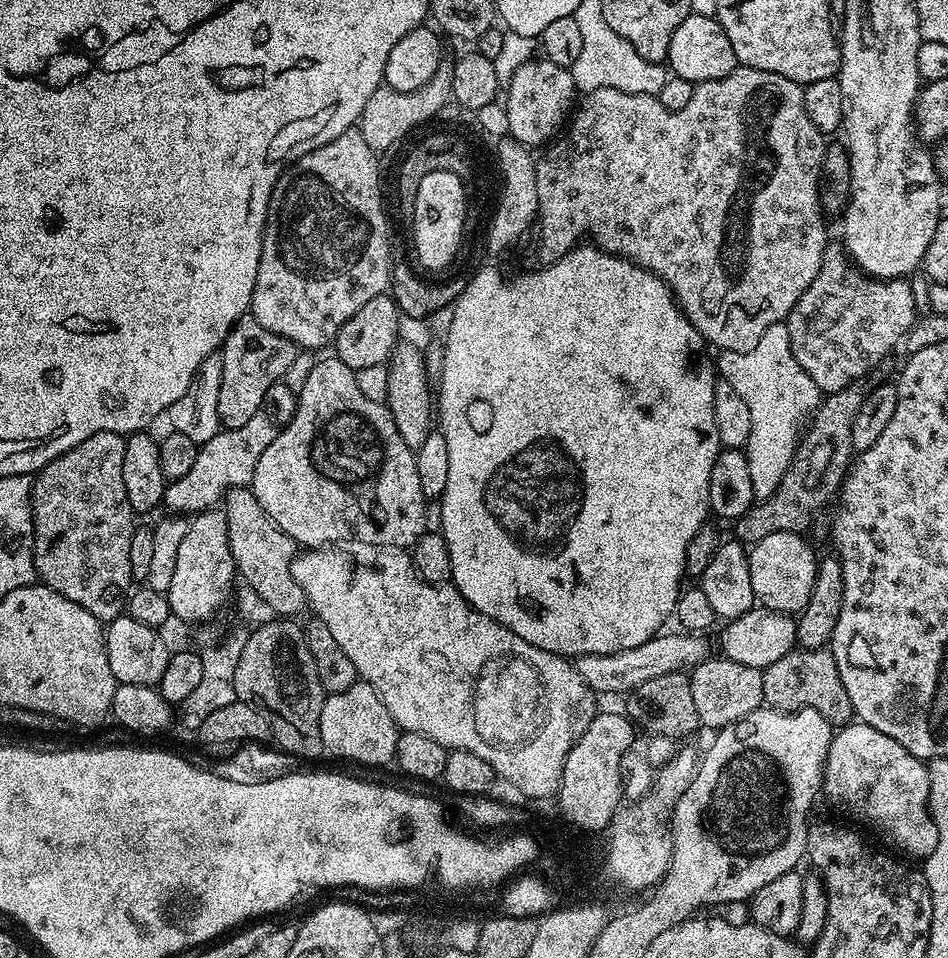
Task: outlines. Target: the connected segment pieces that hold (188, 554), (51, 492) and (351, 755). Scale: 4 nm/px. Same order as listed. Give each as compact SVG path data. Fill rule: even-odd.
M219 507L195 513L188 520L186 538L182 538L174 566L174 578L170 578L166 593L173 617L188 624L200 624L210 619L223 606L232 588L232 579L235 581L237 576L234 554L230 554L226 514Z
M99 432L86 442L78 442L35 473L32 482L32 557L39 583L78 602L101 622L117 620L126 608L126 593L133 587L130 570L130 538L137 521L126 498L122 482L122 457L126 454L125 437L119 432Z
M358 682L350 686L350 690L325 695L320 725L325 749L344 760L384 764L395 757L398 726L392 721L380 695L368 684Z

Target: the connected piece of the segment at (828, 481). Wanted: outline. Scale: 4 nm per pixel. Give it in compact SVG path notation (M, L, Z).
M853 386L827 393L821 399L800 437L782 482L778 482L778 490L774 490L770 498L753 503L752 508L733 523L735 539L753 544L766 538L767 534L806 531L814 514L825 506L831 496L833 499L839 493L844 477L848 475L854 459L854 417L858 415L865 395L865 389Z

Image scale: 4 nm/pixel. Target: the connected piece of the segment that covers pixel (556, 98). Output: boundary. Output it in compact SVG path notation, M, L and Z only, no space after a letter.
M543 58L530 59L515 71L514 78L510 78L506 86L508 136L527 148L535 148L534 146L548 139L551 141L571 113L576 100L574 94L576 95L577 90L569 69L555 66L554 63Z

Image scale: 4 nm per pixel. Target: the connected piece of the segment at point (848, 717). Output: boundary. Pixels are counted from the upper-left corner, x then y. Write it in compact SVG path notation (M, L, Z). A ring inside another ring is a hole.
M831 647L800 648L787 652L778 662L763 669L762 676L763 703L779 712L796 712L799 708L809 708L822 718L826 718L833 726L843 726L853 719L850 694L846 694L846 686L842 686L842 678L838 674L838 662L834 658Z

